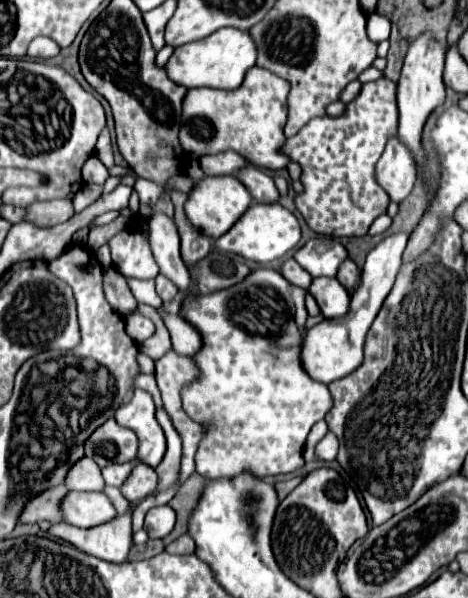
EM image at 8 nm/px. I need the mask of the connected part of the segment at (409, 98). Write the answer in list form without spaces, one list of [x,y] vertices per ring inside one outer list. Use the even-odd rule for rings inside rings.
[[[424,33],[422,37],[416,37],[410,41],[402,75],[398,81],[398,111],[400,111],[400,125],[398,125],[398,137],[412,149],[414,161],[422,163],[424,151],[420,147],[420,133],[428,119],[428,115],[444,103],[446,87],[442,83],[442,71],[444,71],[444,59],[446,59],[446,45],[436,41],[432,33]]]

